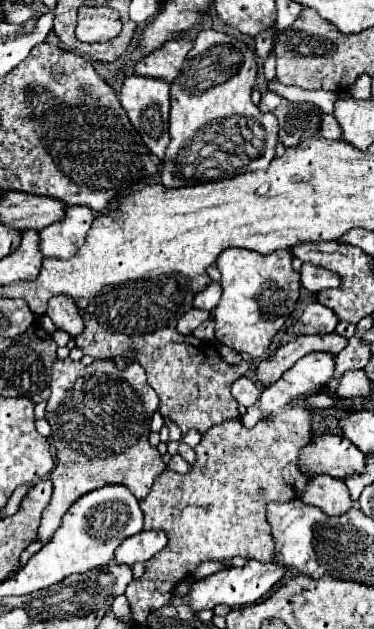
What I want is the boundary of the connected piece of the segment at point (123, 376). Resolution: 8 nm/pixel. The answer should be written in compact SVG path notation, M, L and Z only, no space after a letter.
M69 357L55 361L53 373L51 373L51 397L47 401L45 419L49 421L53 429L51 437L53 437L53 445L57 453L57 465L51 471L53 497L43 511L37 541L45 545L53 537L55 529L59 527L69 507L81 495L93 489L99 489L101 485L107 485L107 483L127 485L139 501L149 495L153 481L167 469L157 447L149 443L151 415L157 411L157 407L159 407L159 397L149 387L147 375L143 373L143 367L137 363L131 363L125 371L121 371L111 361L93 361L89 367L83 367L79 361L71 361Z

